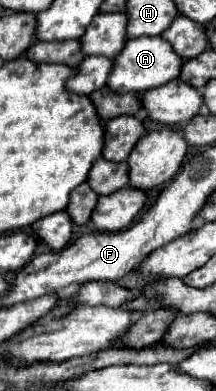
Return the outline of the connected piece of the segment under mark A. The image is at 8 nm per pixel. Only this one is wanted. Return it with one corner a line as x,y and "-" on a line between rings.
138,37
126,41
124,49
114,57
112,71
108,73
106,87
114,93
142,93
146,89
160,87
178,77
182,65
182,57
178,57
170,43
160,37

